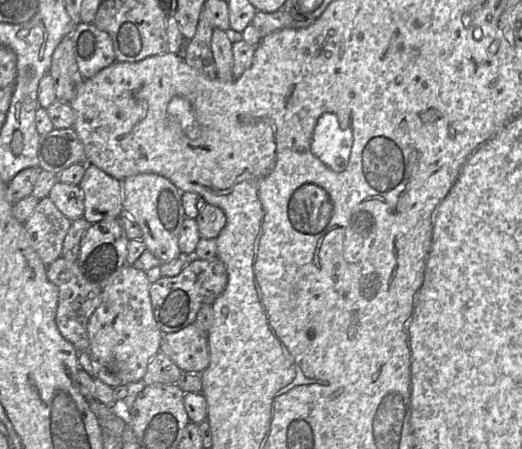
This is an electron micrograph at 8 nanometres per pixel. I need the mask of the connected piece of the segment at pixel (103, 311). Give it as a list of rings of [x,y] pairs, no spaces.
[[[130,264],[123,266],[102,288],[101,302],[87,325],[92,361],[105,366],[123,385],[142,380],[149,362],[160,351],[163,333],[155,320],[150,298],[154,274]]]

